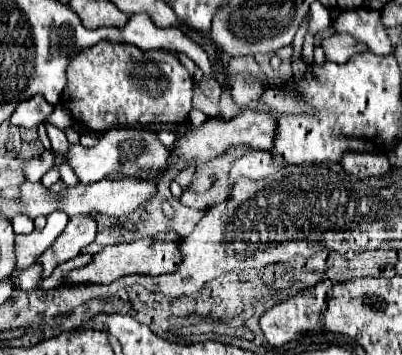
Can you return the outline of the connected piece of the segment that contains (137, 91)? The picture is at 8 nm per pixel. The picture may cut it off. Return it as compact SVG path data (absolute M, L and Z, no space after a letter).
M103 40L81 50L69 62L61 104L71 112L75 124L85 124L93 132L105 132L115 126L183 122L193 108L191 90L193 78L175 54L165 50L139 50L133 44Z

